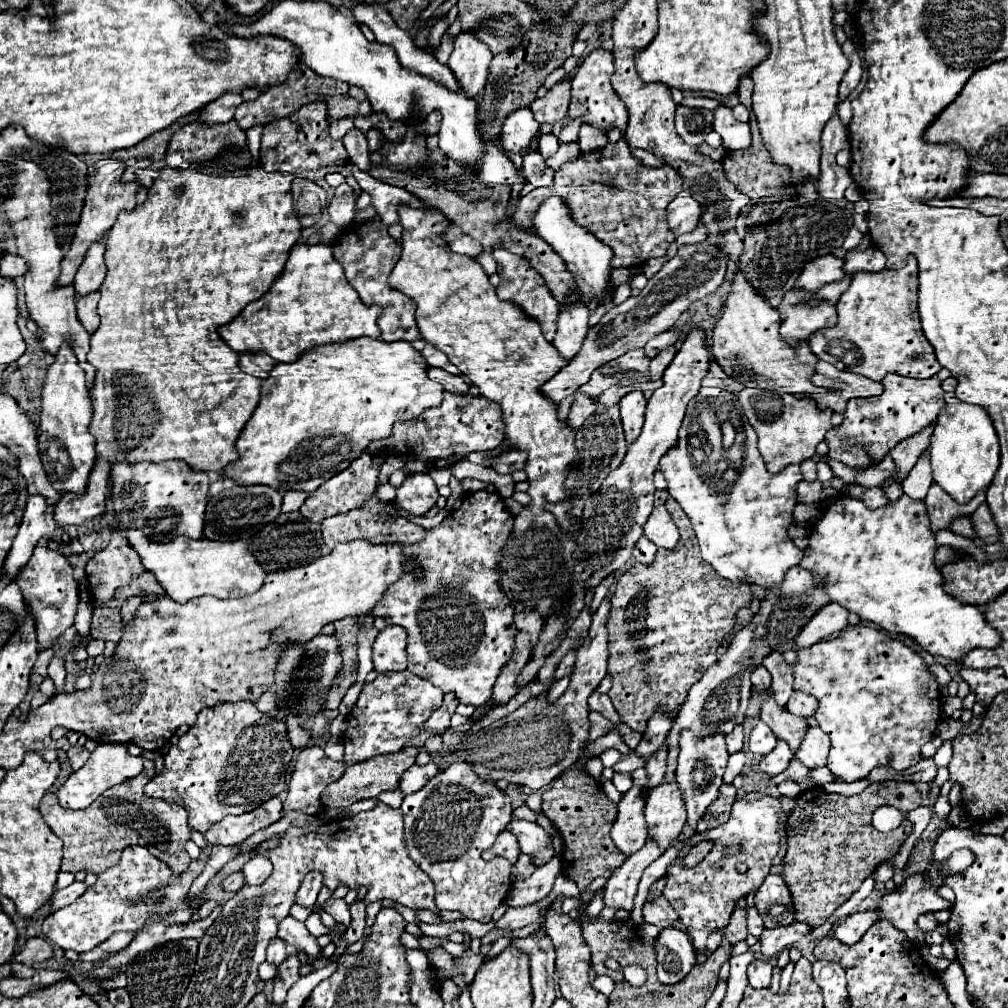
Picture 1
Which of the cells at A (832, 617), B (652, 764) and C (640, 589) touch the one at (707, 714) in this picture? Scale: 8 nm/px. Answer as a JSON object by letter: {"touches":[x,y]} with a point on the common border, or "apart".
{"A":{"touches":[810,619]},"B":{"touches":[666,759]},"C":{"touches":[695,683]}}

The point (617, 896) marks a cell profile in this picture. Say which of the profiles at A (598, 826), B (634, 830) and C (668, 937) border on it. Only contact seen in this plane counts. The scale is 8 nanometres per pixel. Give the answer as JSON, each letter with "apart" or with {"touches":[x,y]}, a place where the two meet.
{"A":{"touches":[621,865]},"B":{"touches":[639,849]},"C":"apart"}

